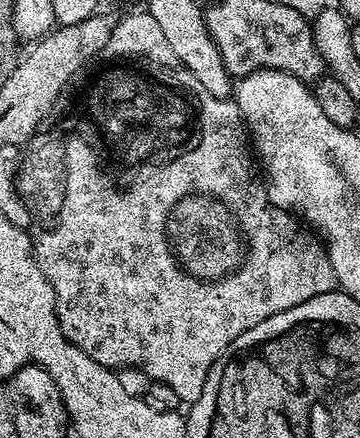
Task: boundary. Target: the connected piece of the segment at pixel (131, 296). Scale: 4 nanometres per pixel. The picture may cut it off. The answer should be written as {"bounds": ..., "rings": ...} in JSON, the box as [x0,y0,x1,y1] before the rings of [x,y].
{"bounds":[27,71,338,403],"rings":[[[162,71],[161,75],[164,81],[171,77],[171,82],[191,86],[191,89],[202,92],[203,140],[196,152],[188,153],[187,156],[176,160],[175,164],[153,168],[144,175],[141,183],[128,191],[116,193],[116,189],[108,184],[101,173],[89,167],[92,164],[92,157],[88,157],[88,163],[84,161],[84,157],[76,157],[76,161],[72,161],[72,145],[68,145],[68,157],[64,157],[64,161],[68,161],[68,197],[64,197],[63,207],[57,209],[54,195],[48,197],[48,209],[28,207],[27,210],[30,212],[28,234],[42,275],[46,275],[50,287],[54,287],[56,314],[62,327],[62,335],[66,335],[66,339],[74,343],[74,347],[86,351],[90,359],[102,363],[107,369],[121,371],[120,369],[126,368],[127,365],[133,365],[134,368],[141,369],[146,376],[161,381],[178,400],[191,403],[198,399],[198,395],[202,395],[202,387],[206,387],[206,375],[210,367],[214,367],[222,351],[226,351],[226,347],[234,343],[234,339],[238,339],[242,331],[250,331],[250,327],[262,323],[262,319],[270,319],[270,315],[290,311],[290,307],[298,307],[298,303],[306,303],[306,299],[337,292],[338,286],[334,267],[330,267],[328,253],[319,236],[311,228],[301,224],[288,210],[270,203],[265,182],[258,176],[258,169],[254,164],[254,153],[250,148],[250,134],[245,126],[244,116],[236,106],[235,100],[218,99],[205,93],[202,83],[198,83],[194,75],[188,76],[188,72]]]}

